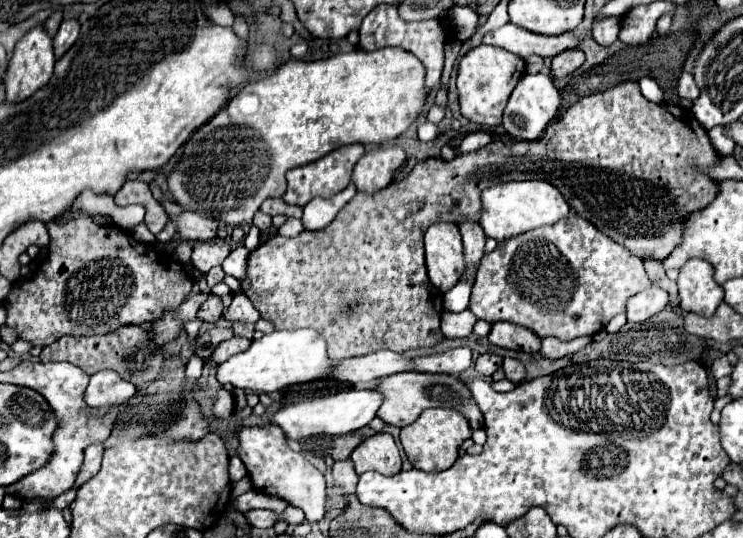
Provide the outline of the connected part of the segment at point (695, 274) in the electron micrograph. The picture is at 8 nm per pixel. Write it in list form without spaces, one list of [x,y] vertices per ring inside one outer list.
[[[689,259],[677,279],[683,311],[711,317],[723,301],[723,287],[713,279],[713,267],[701,259]]]

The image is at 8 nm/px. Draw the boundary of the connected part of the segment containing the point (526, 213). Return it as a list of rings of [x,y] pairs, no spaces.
[[[509,181],[499,183],[495,187],[489,187],[483,191],[483,213],[481,213],[481,227],[487,237],[495,241],[507,241],[515,235],[521,235],[525,231],[553,225],[559,219],[569,215],[569,203],[563,199],[563,195],[557,191],[555,185],[547,181]]]

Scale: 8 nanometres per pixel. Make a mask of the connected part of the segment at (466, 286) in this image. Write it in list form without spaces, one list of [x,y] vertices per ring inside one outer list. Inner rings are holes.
[[[469,277],[467,281],[459,281],[451,291],[445,293],[445,309],[447,311],[465,311],[469,307],[469,293],[471,293],[473,279]]]

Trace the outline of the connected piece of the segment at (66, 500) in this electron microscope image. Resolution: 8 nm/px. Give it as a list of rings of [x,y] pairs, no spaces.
[[[69,489],[69,491],[65,491],[63,495],[59,495],[59,497],[55,497],[53,501],[51,501],[51,505],[49,507],[59,507],[59,511],[63,511],[65,507],[69,507],[71,505],[71,501],[75,499],[75,489]]]

